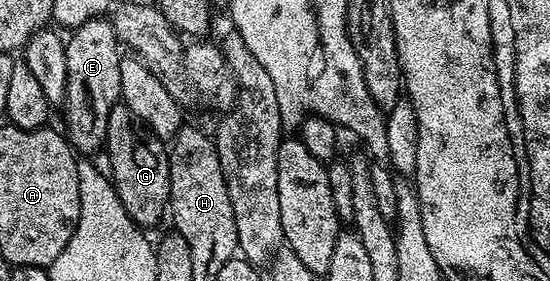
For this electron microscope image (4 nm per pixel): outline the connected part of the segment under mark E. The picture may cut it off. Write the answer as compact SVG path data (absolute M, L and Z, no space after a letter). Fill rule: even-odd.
M103 16L93 18L84 24L73 27L71 38L65 39L68 56L68 88L66 89L66 127L64 133L73 149L82 156L94 156L106 144L108 132L108 115L112 108L119 105L120 64L122 58L120 43L114 31L113 21Z

